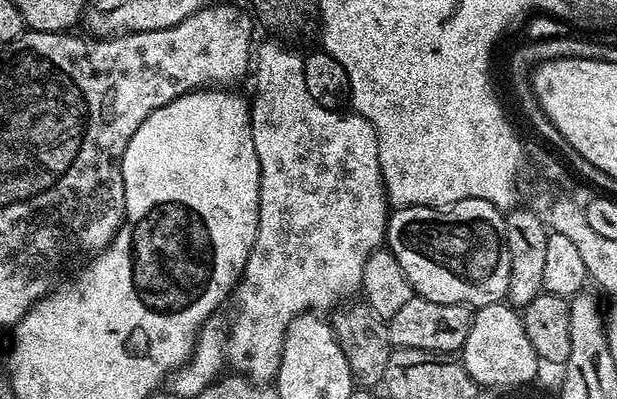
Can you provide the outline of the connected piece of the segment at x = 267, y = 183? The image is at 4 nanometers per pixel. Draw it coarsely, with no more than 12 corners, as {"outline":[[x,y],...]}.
{"outline":[[256,49],[258,226],[226,355],[278,376],[294,317],[362,288],[388,198],[359,113]]}

